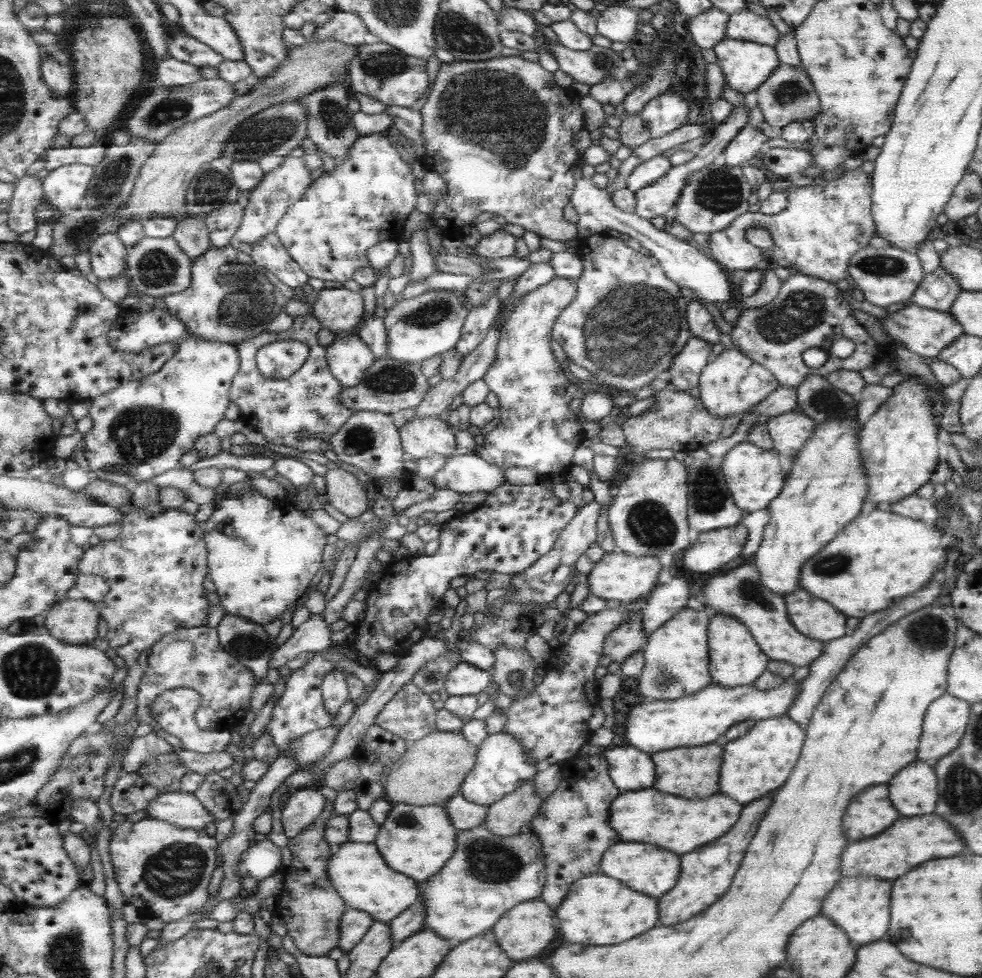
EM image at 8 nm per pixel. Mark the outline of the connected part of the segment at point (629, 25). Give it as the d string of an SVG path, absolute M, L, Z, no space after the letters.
M608 6L598 17L598 34L628 44L636 35L638 20L638 12L633 8Z

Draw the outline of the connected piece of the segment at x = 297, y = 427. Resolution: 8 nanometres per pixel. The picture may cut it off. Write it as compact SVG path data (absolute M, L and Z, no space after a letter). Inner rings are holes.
M314 315L299 316L294 318L293 326L284 332L263 332L237 345L241 357L240 369L233 379L230 400L239 407L241 417L247 424L261 432L273 444L283 444L303 452L323 453L330 449L329 442L323 438L337 434L356 413L340 401L344 386L331 372L327 361L327 347L317 342L317 334L321 328L320 320ZM287 340L307 344L310 349L309 359L288 379L263 377L255 360L257 350L269 343ZM303 430L311 433L311 436L307 439L301 438Z

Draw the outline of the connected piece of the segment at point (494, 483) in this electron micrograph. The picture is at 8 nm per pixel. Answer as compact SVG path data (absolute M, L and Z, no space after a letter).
M473 452L470 455L455 453L446 460L444 467L431 479L440 490L451 489L462 494L483 491L489 494L502 484L507 483L504 469L487 462L481 455L477 454L477 452Z

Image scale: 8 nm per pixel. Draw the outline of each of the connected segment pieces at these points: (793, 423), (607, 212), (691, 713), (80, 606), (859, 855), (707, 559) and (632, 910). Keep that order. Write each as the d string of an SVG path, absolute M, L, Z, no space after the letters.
M790 411L769 417L764 427L771 439L772 448L787 461L801 448L815 425L813 419Z
M584 176L576 180L571 203L579 216L579 239L586 239L599 233L603 234L608 229L627 234L629 237L637 239L644 248L651 252L652 256L659 260L667 276L677 282L679 287L693 290L699 299L703 299L714 306L722 303L729 304L731 274L727 273L720 264L717 264L692 242L681 240L678 236L664 229L655 228L651 224L651 220L639 216L636 212L624 211L613 202L612 195L607 188L597 188L590 178Z
M789 676L771 690L759 690L753 686L729 688L711 683L695 694L677 700L643 700L628 712L624 724L625 739L628 745L651 755L661 750L709 744L742 720L758 721L789 714L799 683L799 680L790 680Z
M66 596L45 612L45 626L69 644L91 645L99 634L100 609L87 599Z
M931 814L911 816L911 818L899 816L895 820L895 824L891 824L883 832L875 834L873 838L865 838L865 840L859 840L859 842L849 842L841 852L839 872L841 872L842 877L877 876L877 878L883 878L883 880L893 880L893 878L905 874L907 870L915 868L923 860L947 858L947 856L953 856L961 850L963 850L963 842L959 840L955 830L947 822L939 820L939 816L933 814L933 820L931 820Z
M741 524L699 533L696 541L686 549L682 562L689 570L711 572L740 554L745 538L747 530Z
M601 872L583 877L571 886L567 900L559 906L561 934L567 942L575 944L621 944L659 925L657 898L651 898Z

